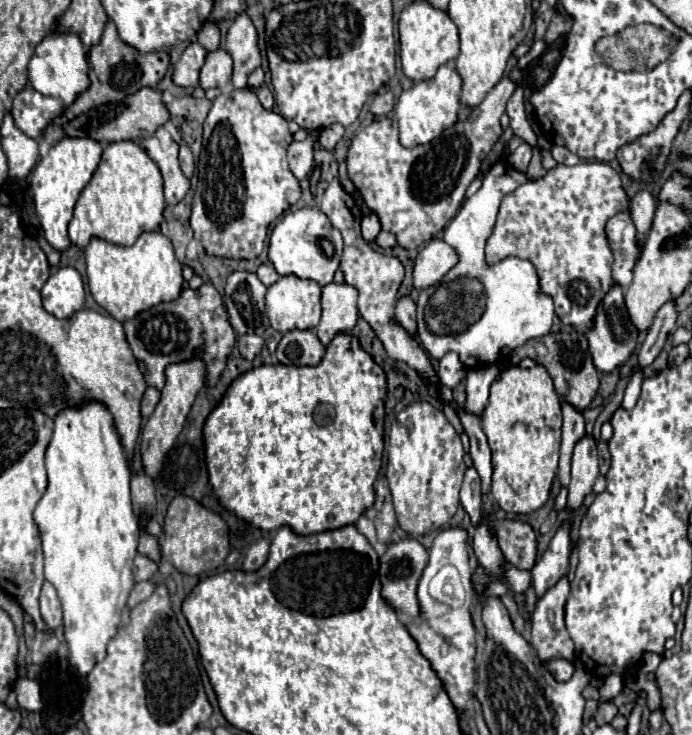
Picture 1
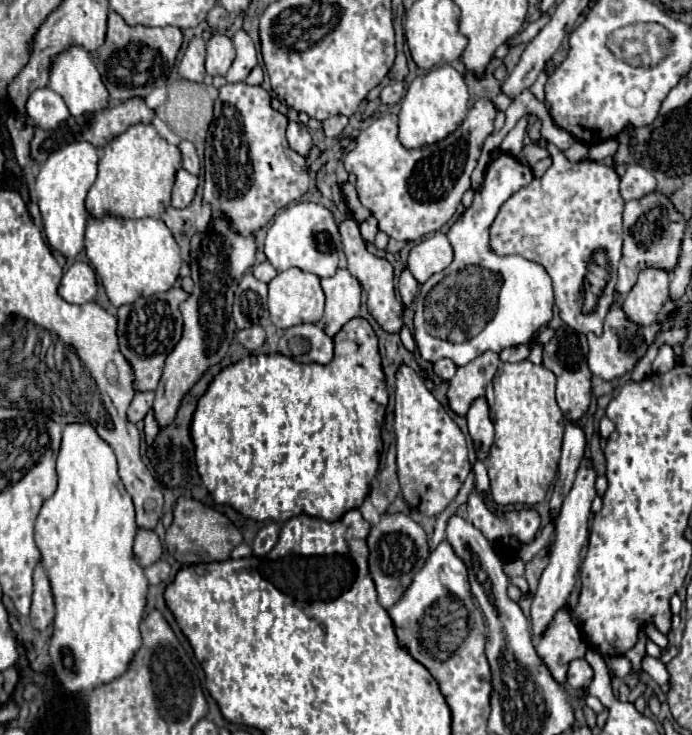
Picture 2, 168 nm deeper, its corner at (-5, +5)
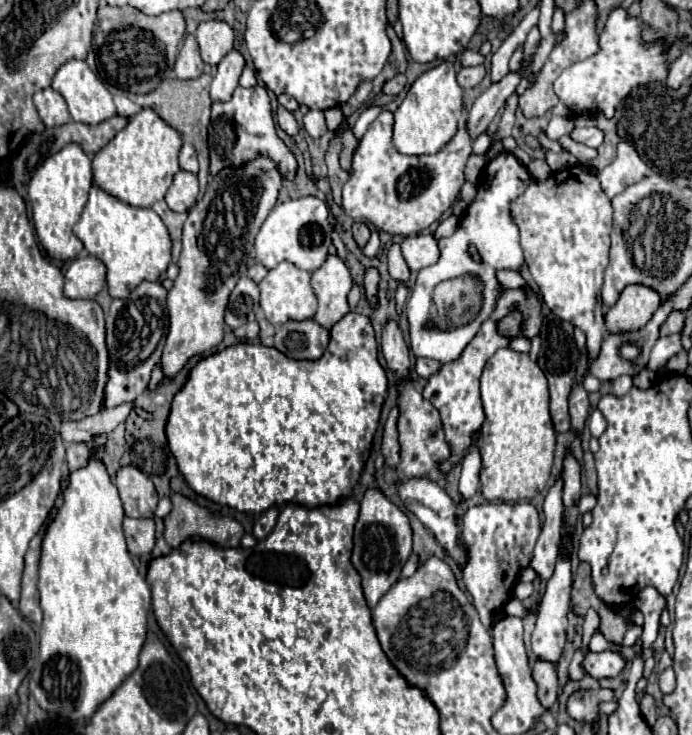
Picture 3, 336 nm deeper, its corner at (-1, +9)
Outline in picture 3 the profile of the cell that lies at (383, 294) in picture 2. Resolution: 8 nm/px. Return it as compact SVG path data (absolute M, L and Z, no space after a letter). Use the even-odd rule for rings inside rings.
M374 267L366 269L366 275L364 275L364 289L366 289L366 297L372 305L376 305L376 291L378 291L378 281L380 281L380 275Z

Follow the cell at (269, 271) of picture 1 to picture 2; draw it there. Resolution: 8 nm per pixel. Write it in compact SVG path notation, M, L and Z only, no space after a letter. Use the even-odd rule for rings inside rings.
M264 261L264 263L260 263L260 265L254 267L254 277L260 279L260 281L264 281L264 283L270 283L276 277L276 273L278 271L268 261Z

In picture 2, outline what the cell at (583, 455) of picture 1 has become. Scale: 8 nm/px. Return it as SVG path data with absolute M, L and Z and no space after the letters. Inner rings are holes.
M584 457L584 461L578 467L576 481L574 481L570 493L566 495L566 499L560 507L558 519L556 519L556 537L554 537L552 549L550 549L550 561L548 561L548 565L546 565L542 577L540 577L538 591L532 599L530 619L532 619L532 631L534 631L536 637L542 635L542 631L548 627L554 613L566 605L570 591L576 583L576 573L578 573L578 567L580 567L580 561L582 561L582 547L584 547L584 541L588 539L590 505L592 505L592 499L596 497L594 483L596 483L596 469L592 467L590 459Z

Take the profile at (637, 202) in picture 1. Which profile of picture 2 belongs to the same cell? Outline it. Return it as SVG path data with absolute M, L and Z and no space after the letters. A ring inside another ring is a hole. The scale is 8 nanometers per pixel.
M630 165L620 177L620 195L626 201L642 199L652 191L656 191L656 177L642 165Z

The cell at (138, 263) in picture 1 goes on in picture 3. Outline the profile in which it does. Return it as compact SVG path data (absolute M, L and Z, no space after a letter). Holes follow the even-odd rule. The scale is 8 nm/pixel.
M92 185L84 211L74 225L76 237L84 243L84 249L98 257L108 267L108 289L112 297L126 299L130 291L142 281L158 281L160 273L170 265L172 241L162 219L148 207L132 207Z

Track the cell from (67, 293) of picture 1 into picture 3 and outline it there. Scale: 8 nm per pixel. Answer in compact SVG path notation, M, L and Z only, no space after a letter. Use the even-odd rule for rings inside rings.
M92 255L74 259L66 269L64 295L68 299L94 299L106 285L106 265Z

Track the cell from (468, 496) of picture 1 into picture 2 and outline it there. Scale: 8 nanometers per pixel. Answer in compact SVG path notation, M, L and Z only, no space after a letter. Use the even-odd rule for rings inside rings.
M472 489L468 497L468 519L476 529L484 533L492 547L502 553L516 549L512 537L518 537L522 543L530 543L540 527L540 517L534 509L508 511L504 517L494 517L486 509L478 489Z

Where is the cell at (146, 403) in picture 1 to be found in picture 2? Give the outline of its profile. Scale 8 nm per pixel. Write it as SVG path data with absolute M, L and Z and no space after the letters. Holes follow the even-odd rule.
M142 391L142 393L136 393L136 397L132 399L132 405L128 409L128 415L130 415L130 421L132 423L138 423L146 417L146 413L152 409L152 403L154 403L154 391Z

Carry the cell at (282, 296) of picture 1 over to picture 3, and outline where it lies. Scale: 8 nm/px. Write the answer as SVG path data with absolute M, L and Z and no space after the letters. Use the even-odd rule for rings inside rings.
M280 263L276 269L268 271L268 275L258 283L258 287L260 287L260 307L272 325L282 325L290 319L304 321L310 319L316 311L314 291L310 287L310 273L298 269L292 263Z

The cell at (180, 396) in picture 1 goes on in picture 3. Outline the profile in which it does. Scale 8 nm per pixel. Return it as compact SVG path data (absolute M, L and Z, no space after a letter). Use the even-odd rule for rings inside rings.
M264 155L240 165L218 171L204 197L188 211L182 233L180 273L168 291L170 331L162 353L162 369L176 375L190 357L216 347L224 337L224 309L238 279L246 273L246 261L254 239L276 205L282 187L278 165Z

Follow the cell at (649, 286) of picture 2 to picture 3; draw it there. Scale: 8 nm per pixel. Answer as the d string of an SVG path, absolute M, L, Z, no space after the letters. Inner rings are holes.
M630 285L606 313L608 333L628 333L642 329L660 307L660 295L644 285Z

